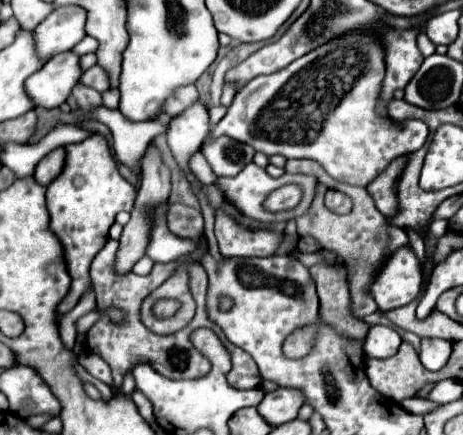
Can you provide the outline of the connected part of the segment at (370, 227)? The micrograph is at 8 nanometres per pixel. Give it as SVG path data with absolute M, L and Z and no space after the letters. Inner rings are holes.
M287 160L285 170L291 172L291 174L309 174L309 176L315 176L319 182L325 184L317 184L315 197L308 212L295 219L297 229L301 232L301 236L313 236L324 249L333 250L345 262L349 262L349 266L351 266L349 288L351 288L351 298L353 298L353 314L357 318L365 318L365 316L377 312L375 300L369 294L371 280L377 276L377 268L381 266L381 262L387 256L387 252L392 254L394 251L399 250L399 248L409 245L408 235L405 234L405 230L399 230L399 228L393 228L393 226L387 224L387 220L383 218L383 214L379 214L379 210L375 208L373 198L367 196L365 188L349 186L349 184L343 184L343 182L331 178L323 170L321 164L317 164L313 160ZM326 186L335 188L335 190L341 190L347 196L351 196L351 200L353 200L351 214L339 216L339 214L328 212L328 209L324 207L324 196L328 190Z

